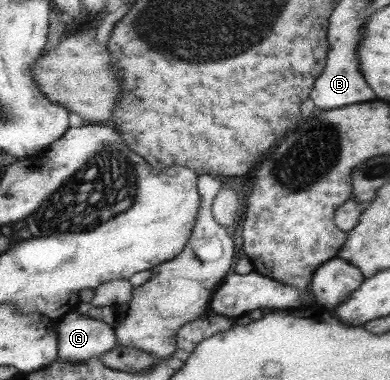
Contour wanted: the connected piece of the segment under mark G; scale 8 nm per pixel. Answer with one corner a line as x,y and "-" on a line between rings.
73,309
57,321
58,360
69,363
81,363
91,357
100,357
108,350
113,350
116,344
114,328
102,321
95,321
86,315
81,315

